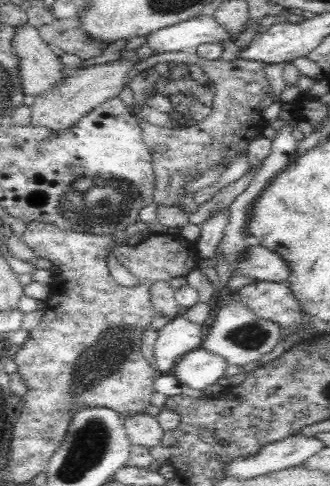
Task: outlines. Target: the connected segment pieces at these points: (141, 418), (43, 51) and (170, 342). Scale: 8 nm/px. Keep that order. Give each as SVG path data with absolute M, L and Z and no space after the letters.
M133 414L125 418L125 429L130 444L154 448L161 443L165 430L156 417L146 414Z
M29 22L14 26L11 40L12 51L18 57L18 75L22 92L28 100L48 90L65 74L58 55L49 49L39 30Z
M182 316L175 317L157 332L152 354L153 368L168 374L180 356L200 347L204 336L198 324Z

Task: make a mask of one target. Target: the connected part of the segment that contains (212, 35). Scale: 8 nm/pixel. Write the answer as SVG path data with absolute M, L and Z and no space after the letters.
M196 15L190 20L151 32L146 38L146 44L154 54L196 51L200 44L219 43L222 46L225 43L234 43L254 24L257 25L257 20L253 21L249 18L244 24L244 30L236 38L232 38L217 23L213 15Z

